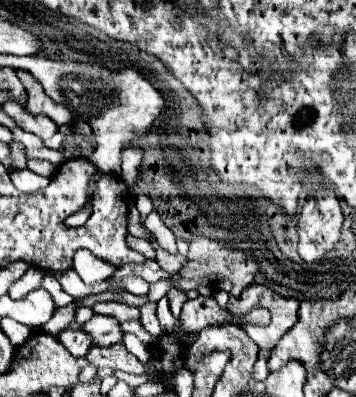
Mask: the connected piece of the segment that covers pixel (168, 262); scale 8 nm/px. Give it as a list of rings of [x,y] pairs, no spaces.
[[[149,234],[147,236],[147,240],[151,242],[151,246],[153,246],[153,250],[155,250],[155,260],[167,270],[167,272],[173,272],[173,270],[179,270],[181,266],[183,266],[183,262],[185,262],[185,256],[181,256],[181,254],[169,254],[169,252],[165,252],[159,244],[157,244],[157,240],[153,238],[153,234]]]

